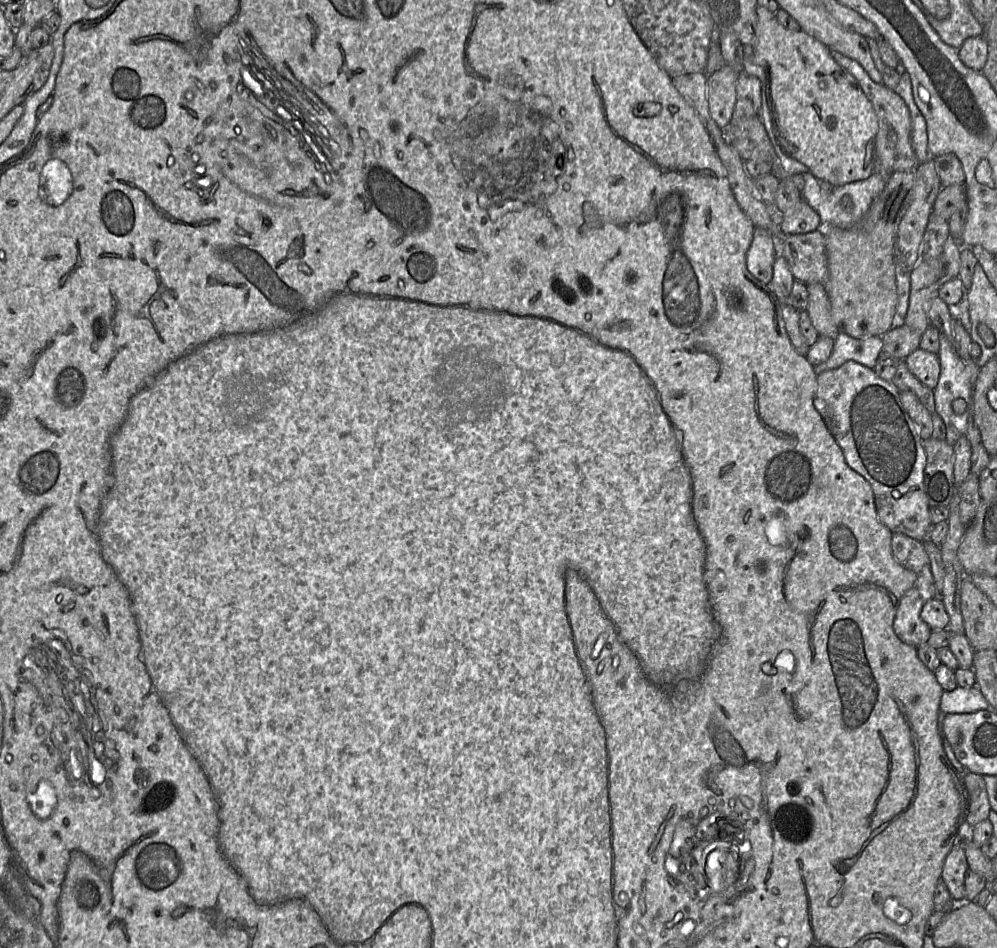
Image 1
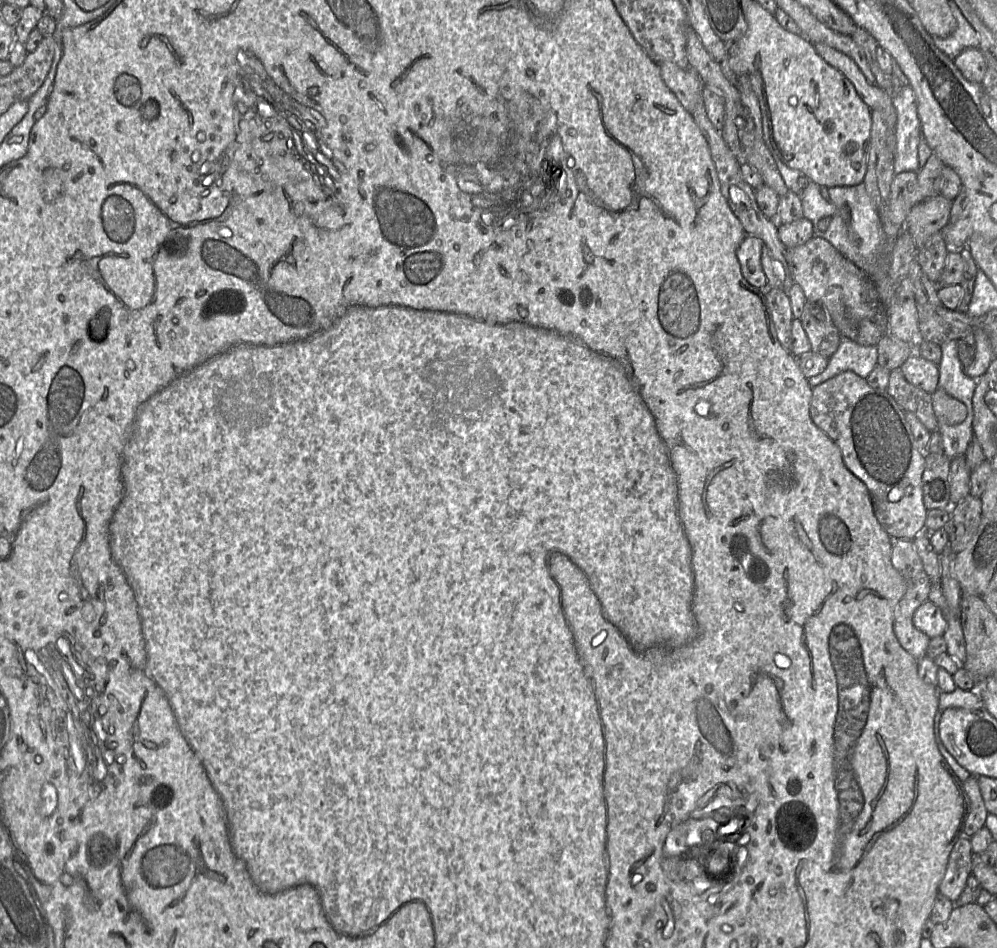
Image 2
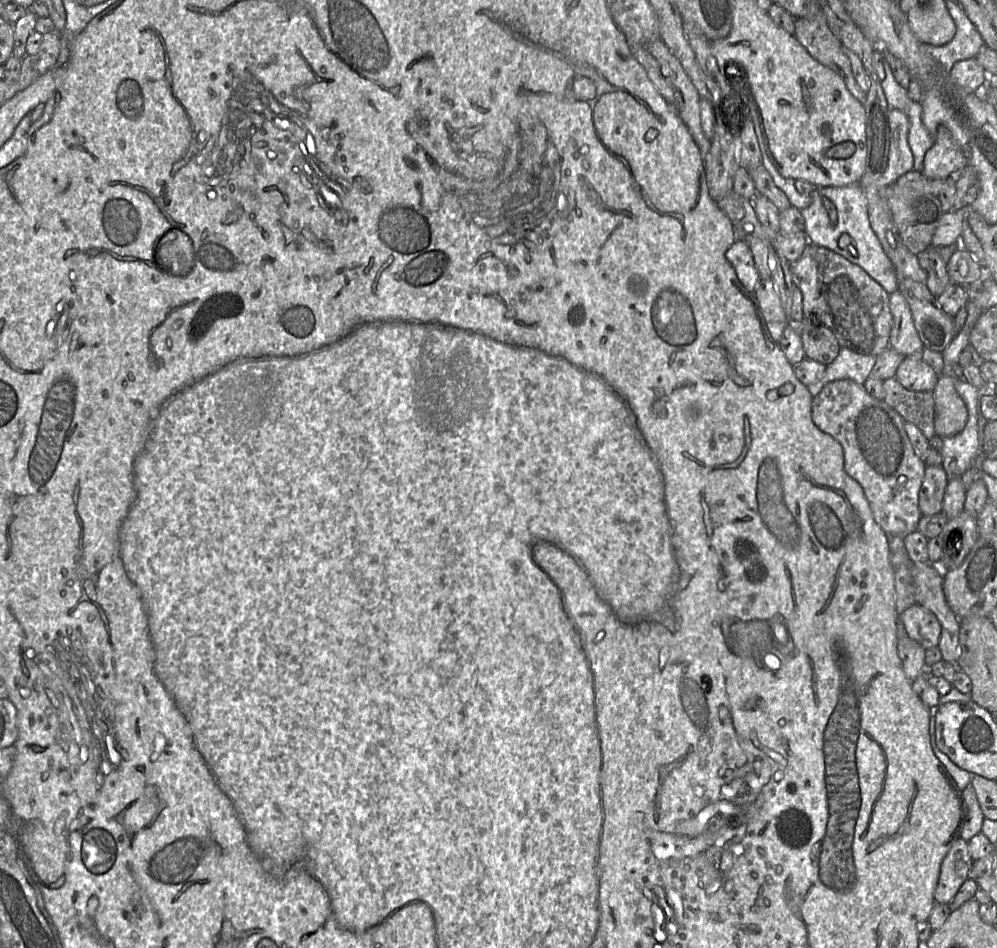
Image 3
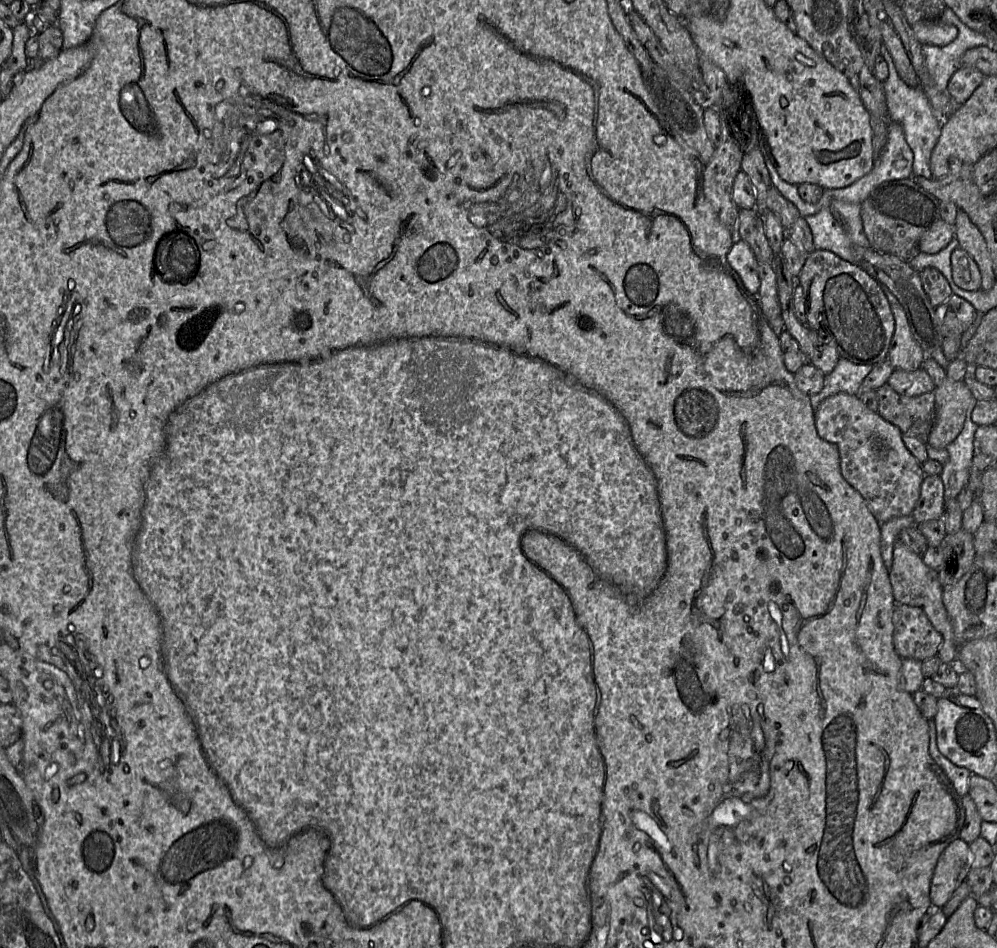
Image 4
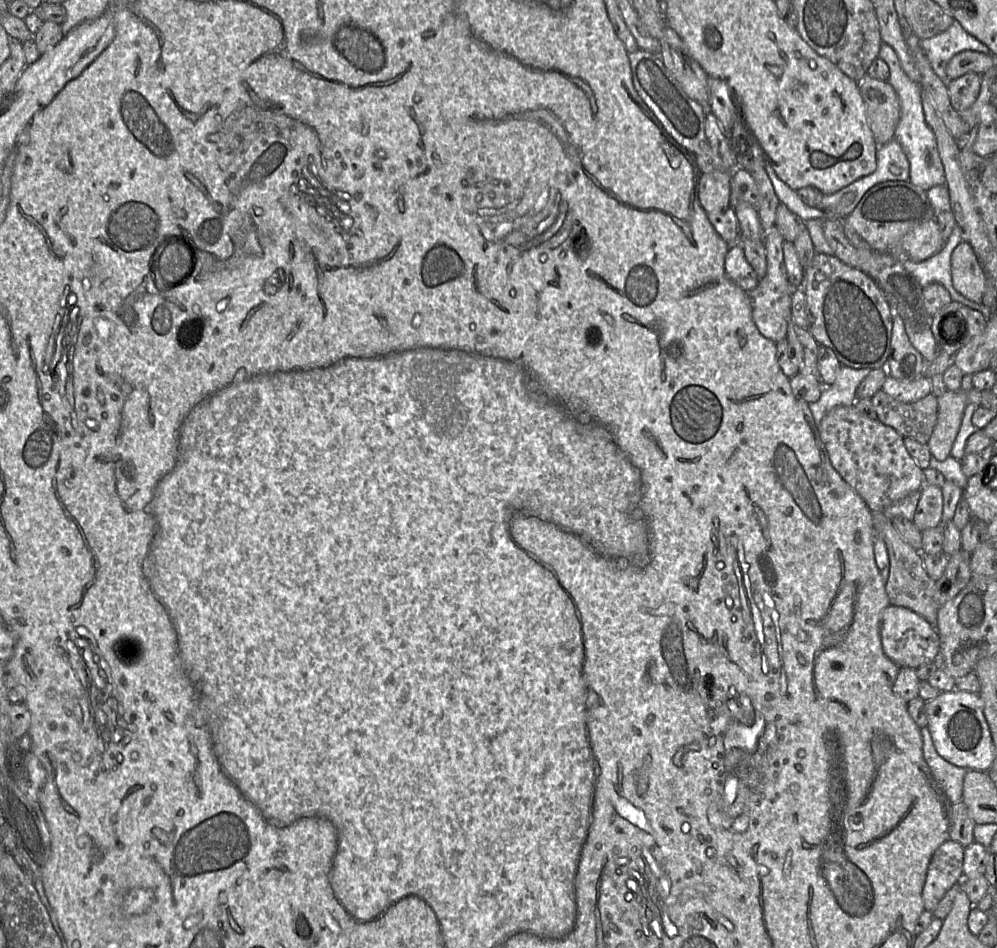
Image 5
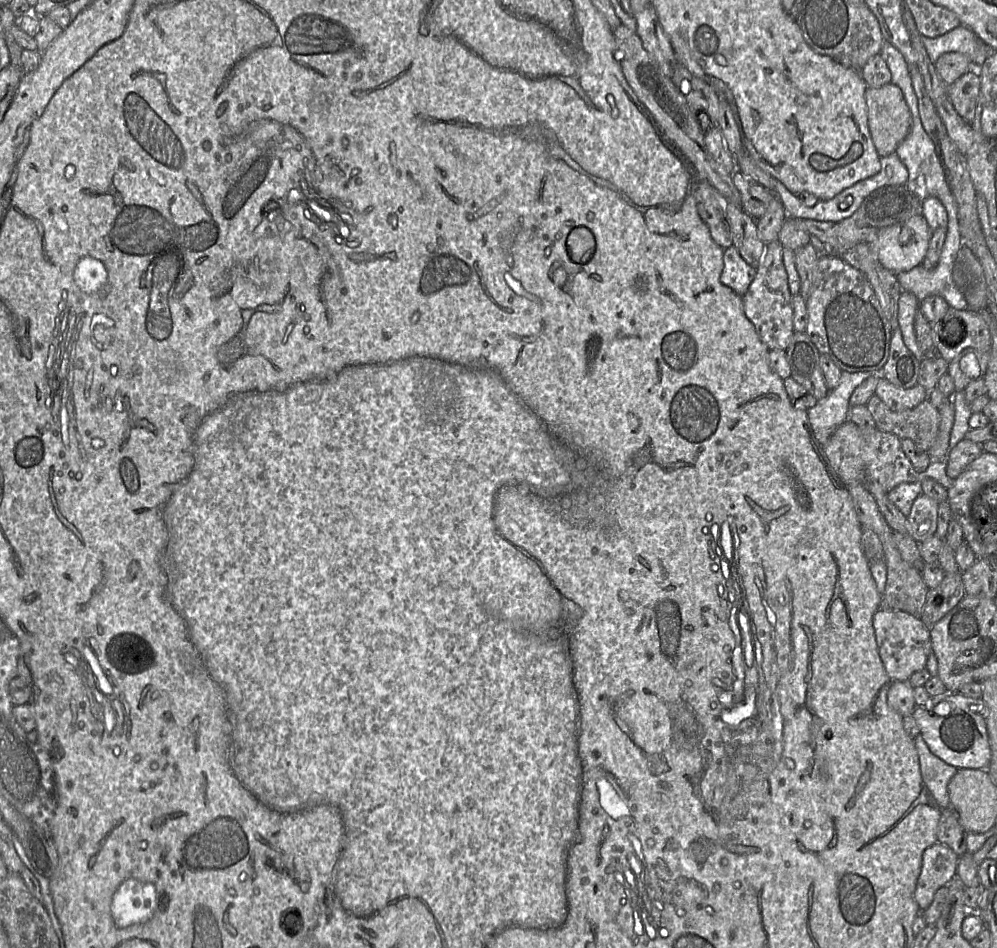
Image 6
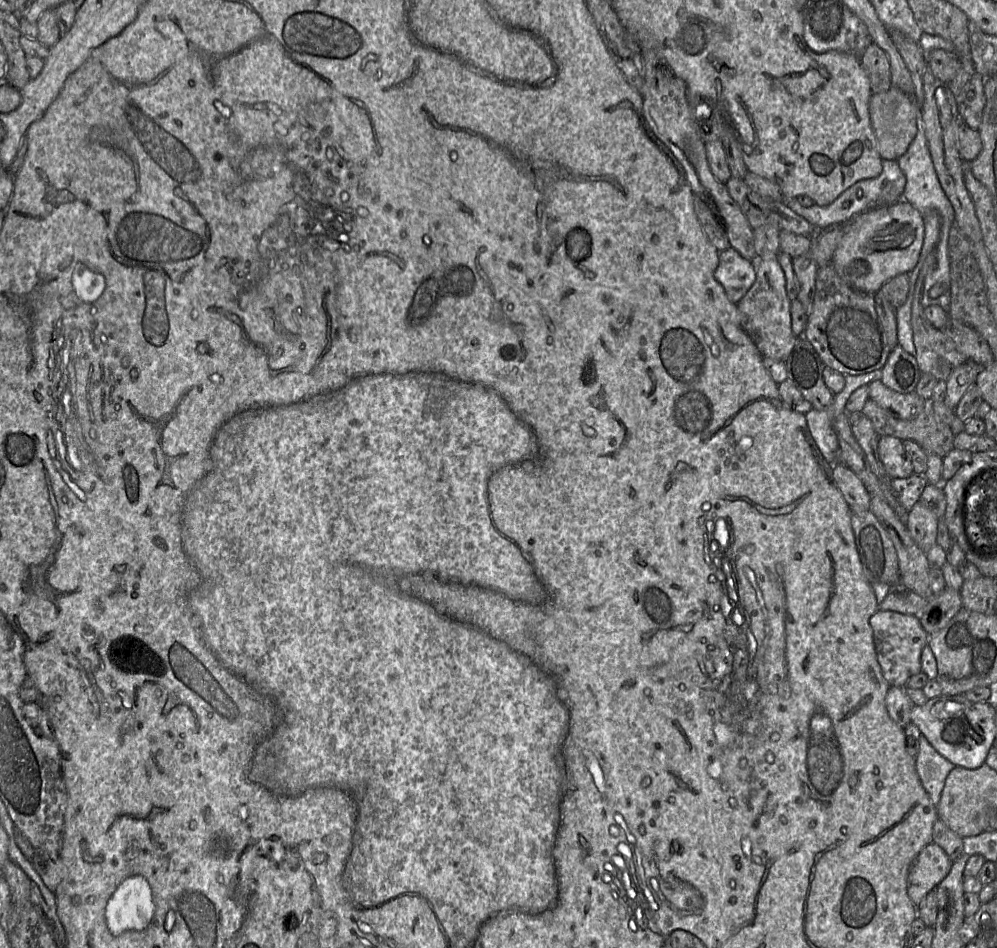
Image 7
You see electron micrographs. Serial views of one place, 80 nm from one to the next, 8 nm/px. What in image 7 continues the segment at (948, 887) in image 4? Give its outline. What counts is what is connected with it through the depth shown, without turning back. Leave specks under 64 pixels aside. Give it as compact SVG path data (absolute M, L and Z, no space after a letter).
M933 842L920 851L907 880L907 893L916 907L947 876L952 863L946 852Z

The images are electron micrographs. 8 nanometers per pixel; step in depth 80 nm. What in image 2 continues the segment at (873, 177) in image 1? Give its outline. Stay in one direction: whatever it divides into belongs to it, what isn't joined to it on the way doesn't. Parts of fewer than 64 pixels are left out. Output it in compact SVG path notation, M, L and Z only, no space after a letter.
M812 181L800 194L803 216L812 222L813 236L827 240L857 267L867 271L864 264L875 264L881 254L888 254L888 241L875 203L863 183L830 187L828 196L829 200L826 200L821 195L820 186Z

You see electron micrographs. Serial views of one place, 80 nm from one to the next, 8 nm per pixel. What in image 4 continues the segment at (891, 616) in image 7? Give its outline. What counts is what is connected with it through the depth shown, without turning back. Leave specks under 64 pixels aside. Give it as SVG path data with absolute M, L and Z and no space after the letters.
M897 605L892 620L894 648L902 659L923 662L938 655L943 637L921 608Z

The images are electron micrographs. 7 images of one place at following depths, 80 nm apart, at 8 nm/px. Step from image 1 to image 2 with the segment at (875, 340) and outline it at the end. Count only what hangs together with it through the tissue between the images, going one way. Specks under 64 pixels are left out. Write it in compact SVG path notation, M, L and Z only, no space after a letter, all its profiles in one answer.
M841 338L837 351L829 358L829 363L820 374L809 378L812 388L835 377L844 371L853 371L867 378L877 365L877 346L860 345L850 339Z

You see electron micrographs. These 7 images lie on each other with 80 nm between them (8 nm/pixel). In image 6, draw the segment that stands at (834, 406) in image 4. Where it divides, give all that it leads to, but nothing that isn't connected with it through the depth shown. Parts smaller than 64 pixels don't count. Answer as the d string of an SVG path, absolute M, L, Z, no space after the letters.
M850 420L840 425L829 437L822 450L831 467L844 484L863 483L866 476L876 480L887 492L901 483L919 480L919 473L902 448L895 434L876 428L861 428Z

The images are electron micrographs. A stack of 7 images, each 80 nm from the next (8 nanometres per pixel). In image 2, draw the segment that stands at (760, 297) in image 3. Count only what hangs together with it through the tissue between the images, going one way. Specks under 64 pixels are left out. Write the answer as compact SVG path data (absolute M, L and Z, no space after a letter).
M765 287L760 289L764 289L765 298L776 330L777 338L780 341L781 345L790 351L792 343L791 327L794 317L792 313L789 295L784 290L778 288Z

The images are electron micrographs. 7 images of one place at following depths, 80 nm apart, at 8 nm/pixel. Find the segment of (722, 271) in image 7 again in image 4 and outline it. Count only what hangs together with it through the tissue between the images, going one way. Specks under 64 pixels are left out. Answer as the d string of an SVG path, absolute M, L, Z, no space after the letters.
M737 236L727 254L727 260L748 292L757 295L760 287L758 261L750 246Z

